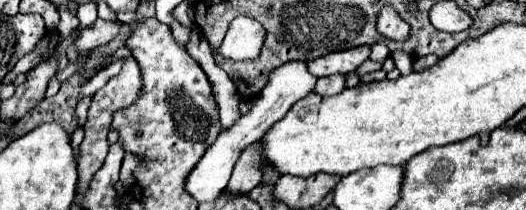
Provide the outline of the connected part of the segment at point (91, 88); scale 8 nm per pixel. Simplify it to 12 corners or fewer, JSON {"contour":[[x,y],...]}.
{"contour":[[122,59],[96,73],[84,89],[80,99],[94,95],[112,75],[122,67]]}

